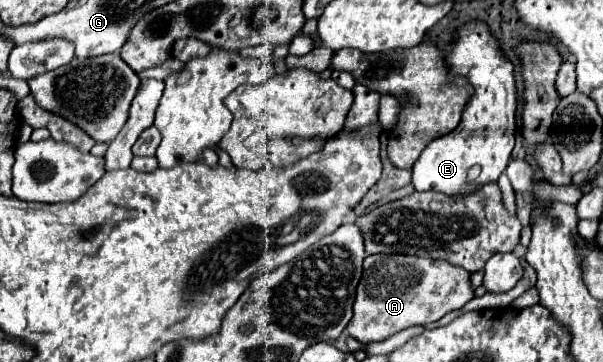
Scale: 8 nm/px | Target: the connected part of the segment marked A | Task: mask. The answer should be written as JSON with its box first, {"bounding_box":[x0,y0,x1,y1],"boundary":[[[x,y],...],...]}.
{"bounding_box":[346,255,474,343],"boundary":[[[368,255],[362,267],[364,273],[356,289],[354,317],[346,327],[348,335],[360,343],[384,341],[406,327],[434,323],[474,297],[470,273],[446,261],[410,255]]]}

